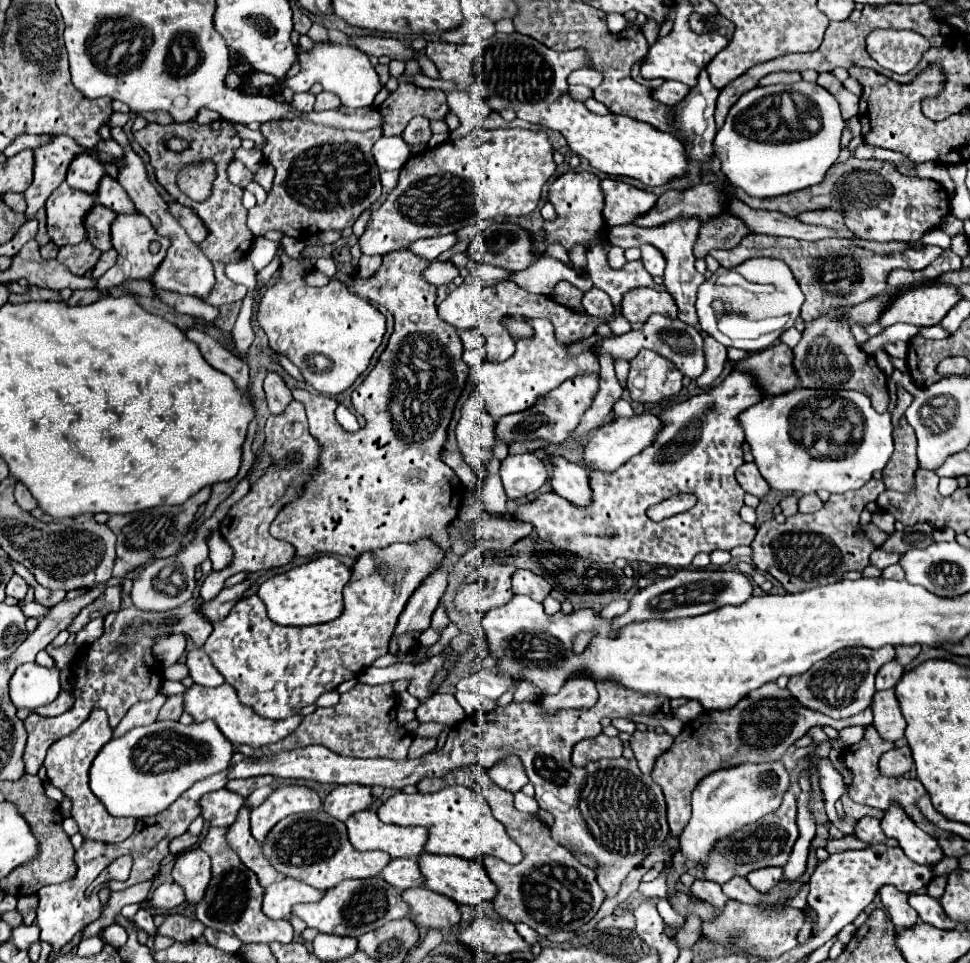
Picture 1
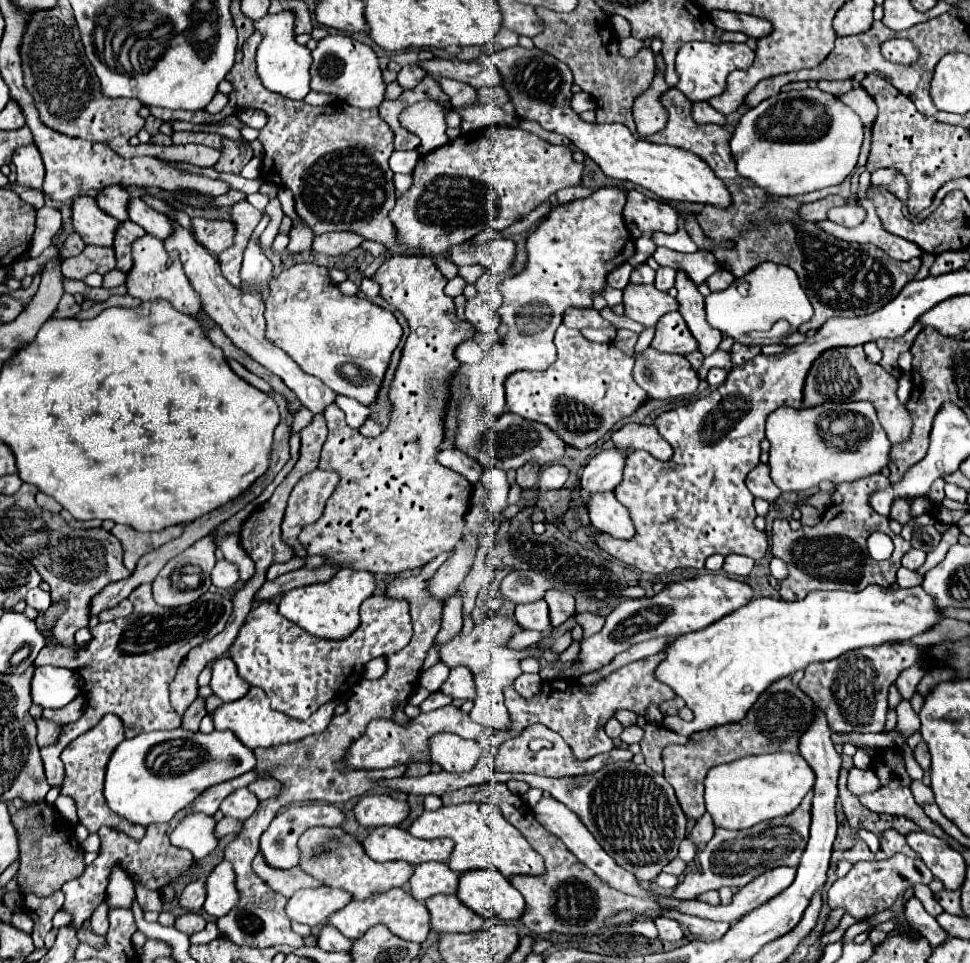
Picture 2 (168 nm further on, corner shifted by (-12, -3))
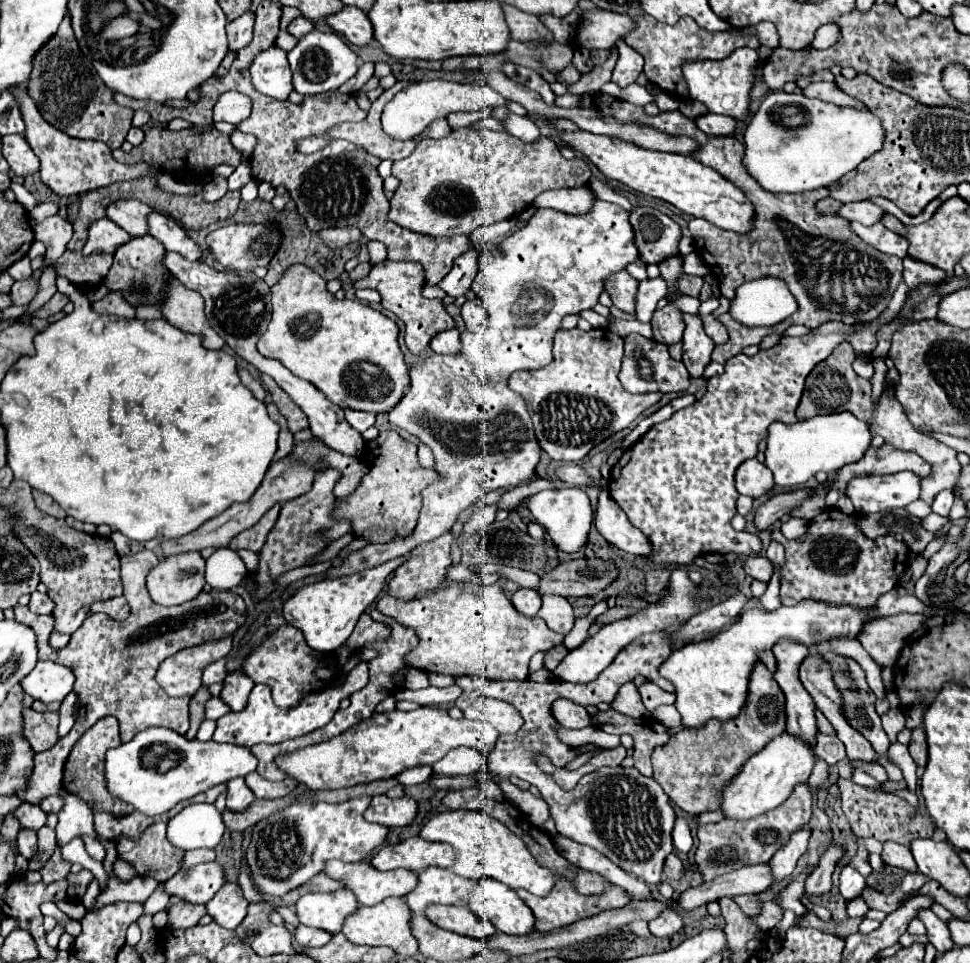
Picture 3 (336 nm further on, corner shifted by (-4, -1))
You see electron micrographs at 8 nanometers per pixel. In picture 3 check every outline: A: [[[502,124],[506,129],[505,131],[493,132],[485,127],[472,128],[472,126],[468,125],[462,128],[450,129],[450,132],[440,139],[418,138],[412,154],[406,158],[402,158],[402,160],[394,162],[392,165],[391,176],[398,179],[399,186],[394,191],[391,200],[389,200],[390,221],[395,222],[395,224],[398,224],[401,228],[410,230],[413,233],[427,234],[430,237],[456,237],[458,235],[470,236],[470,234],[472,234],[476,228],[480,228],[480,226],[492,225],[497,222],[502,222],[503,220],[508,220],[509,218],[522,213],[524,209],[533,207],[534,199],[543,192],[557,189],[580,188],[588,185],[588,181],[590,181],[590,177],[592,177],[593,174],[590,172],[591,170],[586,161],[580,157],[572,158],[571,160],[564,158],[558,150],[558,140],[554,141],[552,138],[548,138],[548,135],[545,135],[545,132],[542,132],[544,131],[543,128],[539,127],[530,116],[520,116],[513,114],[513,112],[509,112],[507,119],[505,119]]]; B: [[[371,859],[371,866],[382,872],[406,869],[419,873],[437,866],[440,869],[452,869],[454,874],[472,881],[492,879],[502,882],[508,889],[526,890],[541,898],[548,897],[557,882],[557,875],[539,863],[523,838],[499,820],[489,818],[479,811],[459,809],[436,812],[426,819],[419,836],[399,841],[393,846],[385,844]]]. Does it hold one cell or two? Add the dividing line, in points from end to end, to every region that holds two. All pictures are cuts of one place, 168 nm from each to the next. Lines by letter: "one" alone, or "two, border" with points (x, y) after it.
A: two, border (505, 131), (526, 142), (539, 140), (544, 134)
B: two, border (419, 835), (430, 841), (447, 843), (452, 848), (455, 860), (451, 868)

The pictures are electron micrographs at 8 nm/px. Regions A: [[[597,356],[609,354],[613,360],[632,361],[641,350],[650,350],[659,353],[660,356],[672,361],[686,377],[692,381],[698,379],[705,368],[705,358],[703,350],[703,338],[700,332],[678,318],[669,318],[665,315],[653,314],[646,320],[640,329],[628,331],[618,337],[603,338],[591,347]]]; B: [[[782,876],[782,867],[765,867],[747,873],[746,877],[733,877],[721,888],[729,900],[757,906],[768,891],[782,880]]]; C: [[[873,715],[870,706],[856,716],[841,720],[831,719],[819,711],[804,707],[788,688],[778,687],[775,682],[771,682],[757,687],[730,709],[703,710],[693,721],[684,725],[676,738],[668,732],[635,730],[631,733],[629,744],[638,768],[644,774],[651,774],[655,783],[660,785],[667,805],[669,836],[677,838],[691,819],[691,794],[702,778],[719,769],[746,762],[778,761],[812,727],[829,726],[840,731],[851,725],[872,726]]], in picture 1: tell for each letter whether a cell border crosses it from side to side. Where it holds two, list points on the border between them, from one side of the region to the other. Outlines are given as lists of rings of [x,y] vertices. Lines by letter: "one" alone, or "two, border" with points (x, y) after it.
A: one
B: two, border (745, 877), (752, 886), (760, 892), (766, 893)
C: two, border (674, 738), (672, 744), (655, 759), (651, 773)

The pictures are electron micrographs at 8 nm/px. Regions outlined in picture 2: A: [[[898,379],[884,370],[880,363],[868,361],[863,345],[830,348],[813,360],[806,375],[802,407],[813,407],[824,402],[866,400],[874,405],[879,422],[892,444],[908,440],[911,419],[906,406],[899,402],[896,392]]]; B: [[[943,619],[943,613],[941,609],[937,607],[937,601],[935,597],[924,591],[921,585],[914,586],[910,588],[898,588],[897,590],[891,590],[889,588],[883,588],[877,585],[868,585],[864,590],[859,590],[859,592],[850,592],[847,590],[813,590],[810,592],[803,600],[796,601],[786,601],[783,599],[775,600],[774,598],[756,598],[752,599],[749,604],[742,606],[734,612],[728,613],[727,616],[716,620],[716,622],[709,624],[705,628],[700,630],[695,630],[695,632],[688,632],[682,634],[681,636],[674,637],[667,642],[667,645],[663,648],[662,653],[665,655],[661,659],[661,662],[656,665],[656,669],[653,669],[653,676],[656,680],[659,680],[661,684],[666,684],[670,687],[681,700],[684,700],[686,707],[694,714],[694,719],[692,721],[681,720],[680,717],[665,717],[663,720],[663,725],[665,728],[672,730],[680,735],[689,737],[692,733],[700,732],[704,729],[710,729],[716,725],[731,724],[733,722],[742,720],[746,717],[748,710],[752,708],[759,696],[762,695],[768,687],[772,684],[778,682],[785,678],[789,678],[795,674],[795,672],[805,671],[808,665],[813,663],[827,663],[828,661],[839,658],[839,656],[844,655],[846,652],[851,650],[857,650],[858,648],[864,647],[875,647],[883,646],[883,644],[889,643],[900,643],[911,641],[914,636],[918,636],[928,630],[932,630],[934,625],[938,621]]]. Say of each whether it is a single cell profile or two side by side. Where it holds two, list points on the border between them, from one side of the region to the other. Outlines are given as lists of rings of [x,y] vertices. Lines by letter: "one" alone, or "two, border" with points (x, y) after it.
A: one
B: one

